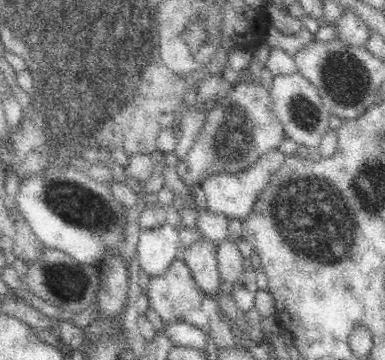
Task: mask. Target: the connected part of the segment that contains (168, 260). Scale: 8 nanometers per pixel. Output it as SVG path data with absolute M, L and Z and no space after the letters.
M166 222L160 227L140 230L137 254L140 258L140 267L149 277L162 275L179 259L181 250L177 228Z

